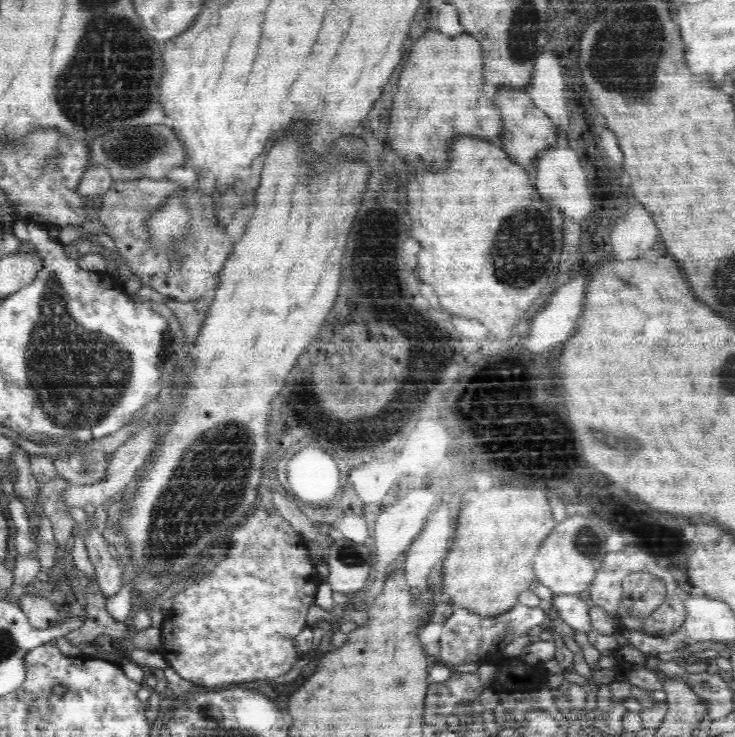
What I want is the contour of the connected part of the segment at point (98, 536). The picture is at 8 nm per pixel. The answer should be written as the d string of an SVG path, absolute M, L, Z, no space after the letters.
M92 518L92 527L84 535L90 562L94 565L96 581L105 598L112 598L125 584L123 567L108 551L109 543L103 536L100 524Z

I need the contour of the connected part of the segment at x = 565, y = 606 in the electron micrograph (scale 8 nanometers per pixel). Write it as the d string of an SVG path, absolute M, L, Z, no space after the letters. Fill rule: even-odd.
M554 595L551 606L558 612L560 623L568 624L573 630L585 632L591 638L597 635L590 624L588 610L590 605L578 595Z

